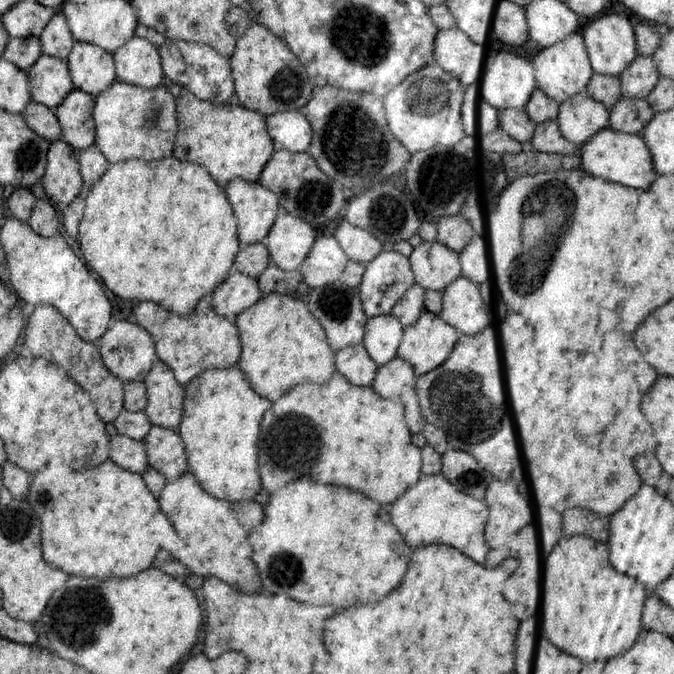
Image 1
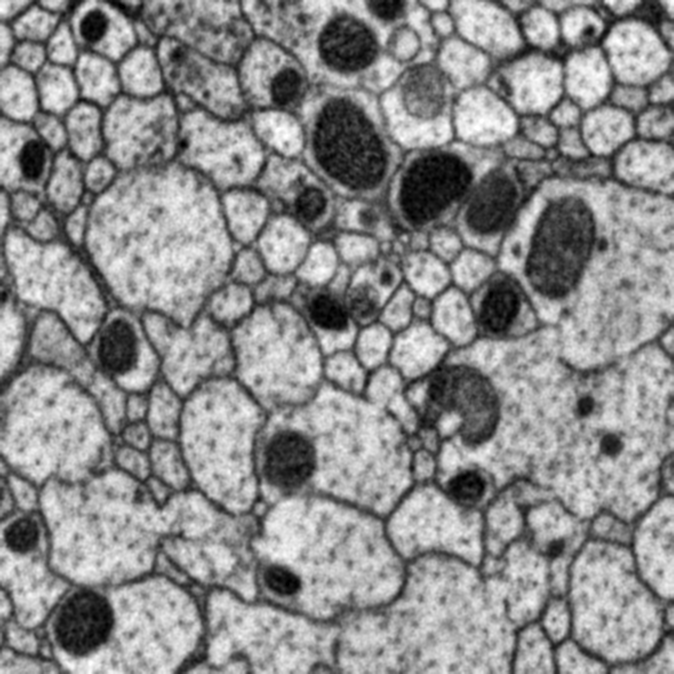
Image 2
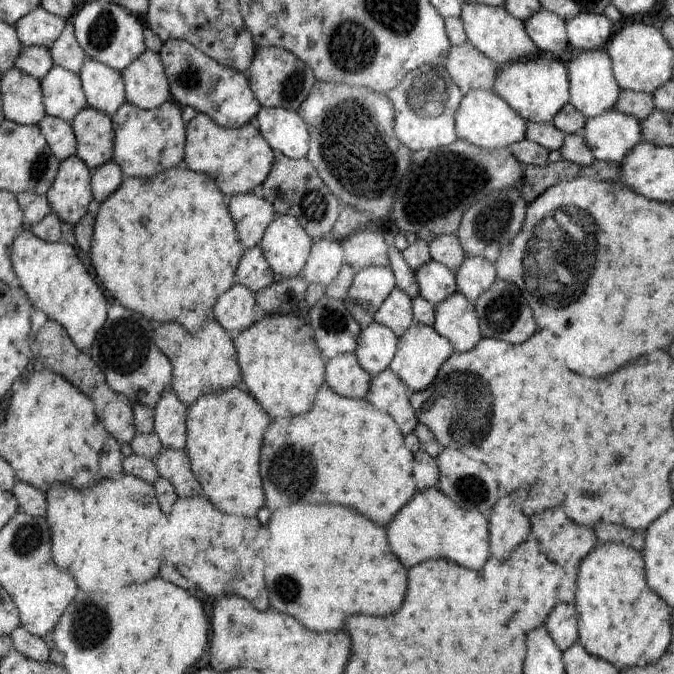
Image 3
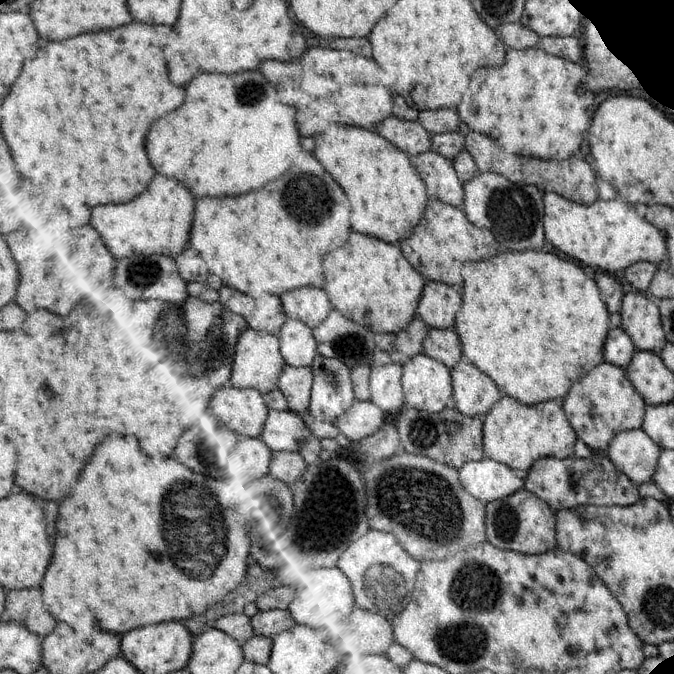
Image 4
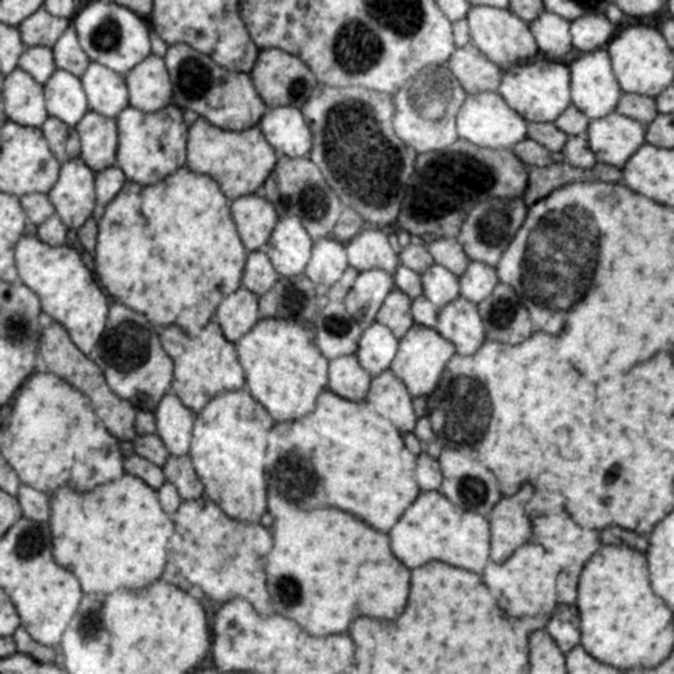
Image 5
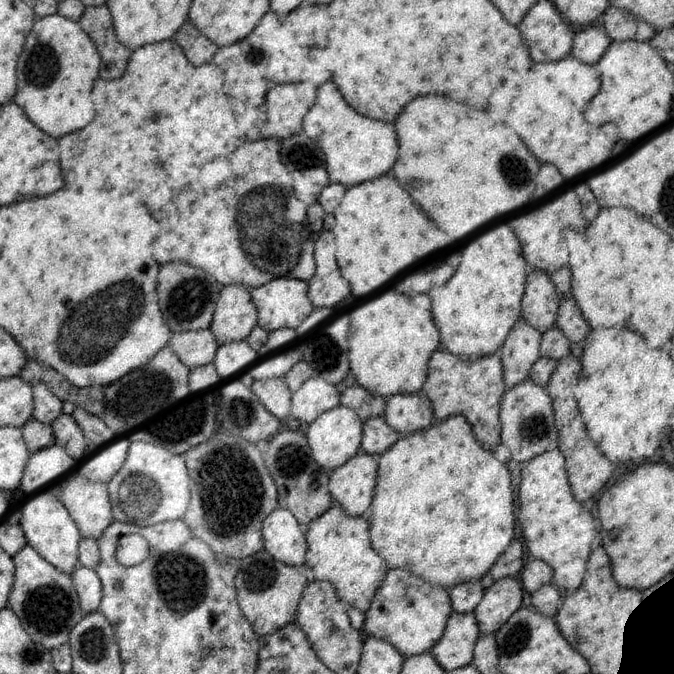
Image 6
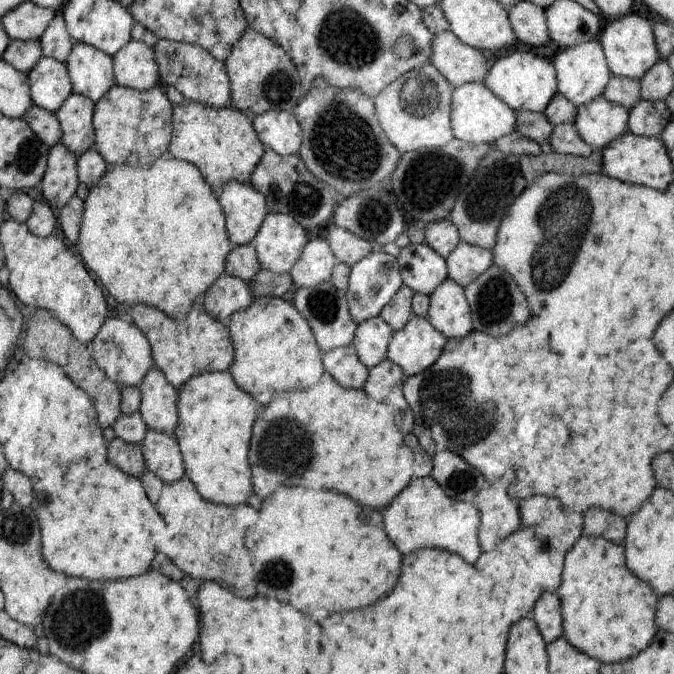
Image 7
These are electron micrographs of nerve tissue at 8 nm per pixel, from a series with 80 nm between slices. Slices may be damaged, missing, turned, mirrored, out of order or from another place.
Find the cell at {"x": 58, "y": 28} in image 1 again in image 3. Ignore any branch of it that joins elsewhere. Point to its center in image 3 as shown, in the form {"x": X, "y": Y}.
{"x": 66, "y": 52}

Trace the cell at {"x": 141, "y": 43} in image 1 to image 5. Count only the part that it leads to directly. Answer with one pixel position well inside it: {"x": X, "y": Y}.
{"x": 149, "y": 88}

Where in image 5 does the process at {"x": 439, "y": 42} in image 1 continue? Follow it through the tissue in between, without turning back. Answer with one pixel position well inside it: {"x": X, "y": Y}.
{"x": 478, "y": 74}

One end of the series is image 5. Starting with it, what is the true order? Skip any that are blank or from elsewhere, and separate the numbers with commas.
5, 3, 4, 2, 6, 7, 1

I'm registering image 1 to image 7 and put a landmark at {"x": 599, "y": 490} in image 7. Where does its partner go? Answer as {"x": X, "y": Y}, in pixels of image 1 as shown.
{"x": 584, "y": 490}

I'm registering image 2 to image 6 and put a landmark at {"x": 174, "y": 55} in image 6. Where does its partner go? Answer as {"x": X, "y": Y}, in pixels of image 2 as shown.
{"x": 621, "y": 507}

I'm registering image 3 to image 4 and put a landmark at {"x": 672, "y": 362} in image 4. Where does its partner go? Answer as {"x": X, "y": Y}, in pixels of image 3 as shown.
{"x": 63, "y": 136}

